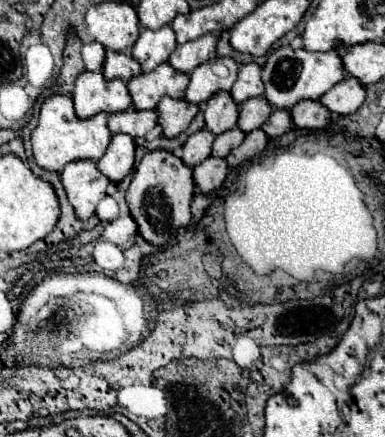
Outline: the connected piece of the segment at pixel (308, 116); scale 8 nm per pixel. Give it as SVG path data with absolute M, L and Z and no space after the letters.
M300 100L292 108L292 120L298 128L326 128L332 122L332 112L320 100Z

